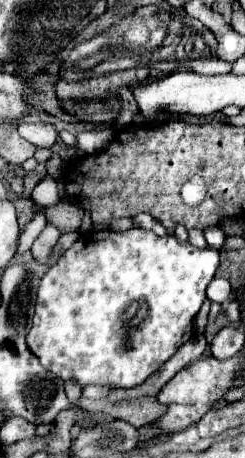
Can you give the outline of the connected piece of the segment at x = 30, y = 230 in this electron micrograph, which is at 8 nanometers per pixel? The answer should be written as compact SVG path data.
M39 212L39 214L35 214L35 218L33 218L33 220L29 220L29 222L23 226L21 236L19 236L19 248L17 248L17 254L25 254L25 252L29 252L29 250L31 250L33 240L39 236L39 232L43 230L43 226L45 226L45 224L47 224L45 214L43 214L43 212Z

